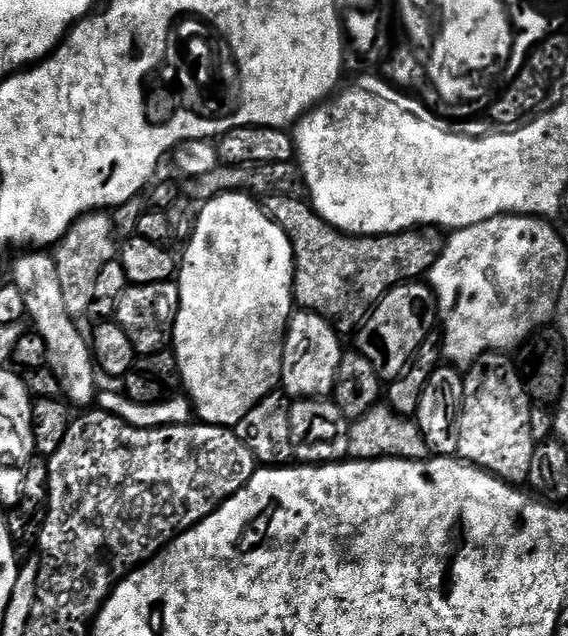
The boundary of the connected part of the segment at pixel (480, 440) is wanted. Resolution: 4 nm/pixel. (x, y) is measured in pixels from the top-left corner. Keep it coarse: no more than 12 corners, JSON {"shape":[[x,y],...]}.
{"shape":[[514,358],[468,366],[456,456],[529,480],[532,404]]}

